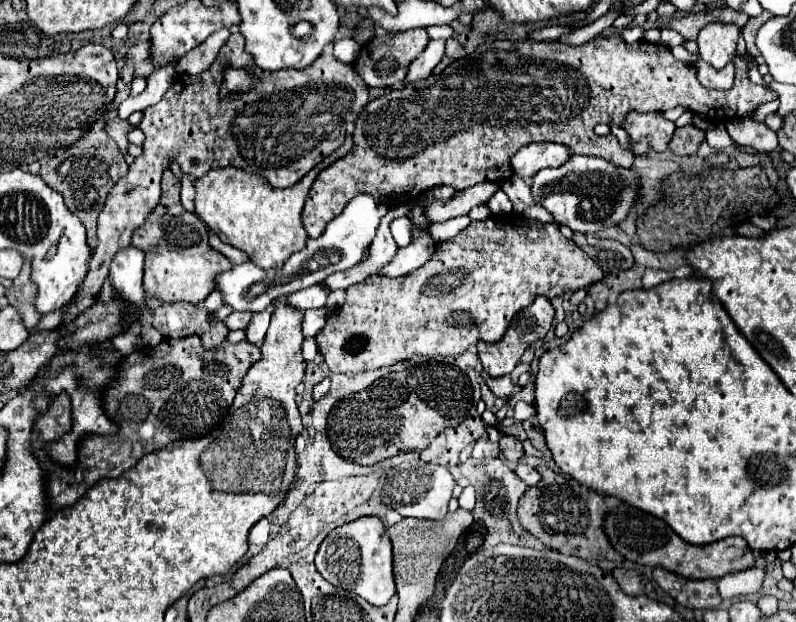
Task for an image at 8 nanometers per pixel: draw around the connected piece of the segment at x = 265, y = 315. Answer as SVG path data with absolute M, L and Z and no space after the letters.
M269 305L265 311L253 315L249 327L245 329L245 333L247 333L247 341L253 341L255 345L261 345L261 343L263 343L265 333L267 333L267 327L269 327L271 313L273 313L273 305Z

